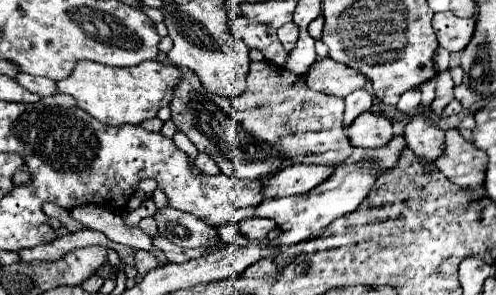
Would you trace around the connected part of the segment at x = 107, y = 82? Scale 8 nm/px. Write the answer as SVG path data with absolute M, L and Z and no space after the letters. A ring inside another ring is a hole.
M80 60L68 78L56 82L56 88L62 94L74 96L78 106L96 120L108 126L122 126L142 124L148 118L156 118L158 110L172 102L172 88L180 78L180 68L164 66L156 60L148 60L132 68L110 68L106 64Z

